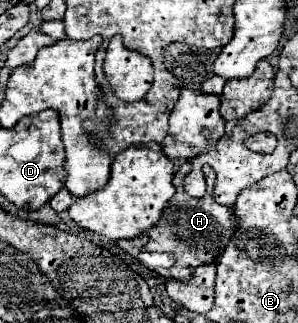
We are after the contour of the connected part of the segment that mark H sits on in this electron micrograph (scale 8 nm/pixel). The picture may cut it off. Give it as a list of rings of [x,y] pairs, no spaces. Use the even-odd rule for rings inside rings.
[[[185,163],[173,179],[175,195],[169,199],[161,219],[157,225],[153,225],[145,235],[139,235],[137,239],[121,239],[117,245],[127,251],[131,257],[141,261],[151,271],[159,273],[165,279],[179,279],[187,281],[195,267],[211,263],[217,259],[217,255],[223,253],[225,245],[229,243],[229,237],[235,233],[235,215],[233,209],[223,207],[213,201],[211,195],[203,195],[201,199],[195,199],[187,193],[183,193],[183,177],[191,171],[191,165]],[[149,251],[153,253],[169,253],[173,259],[149,259]]]

